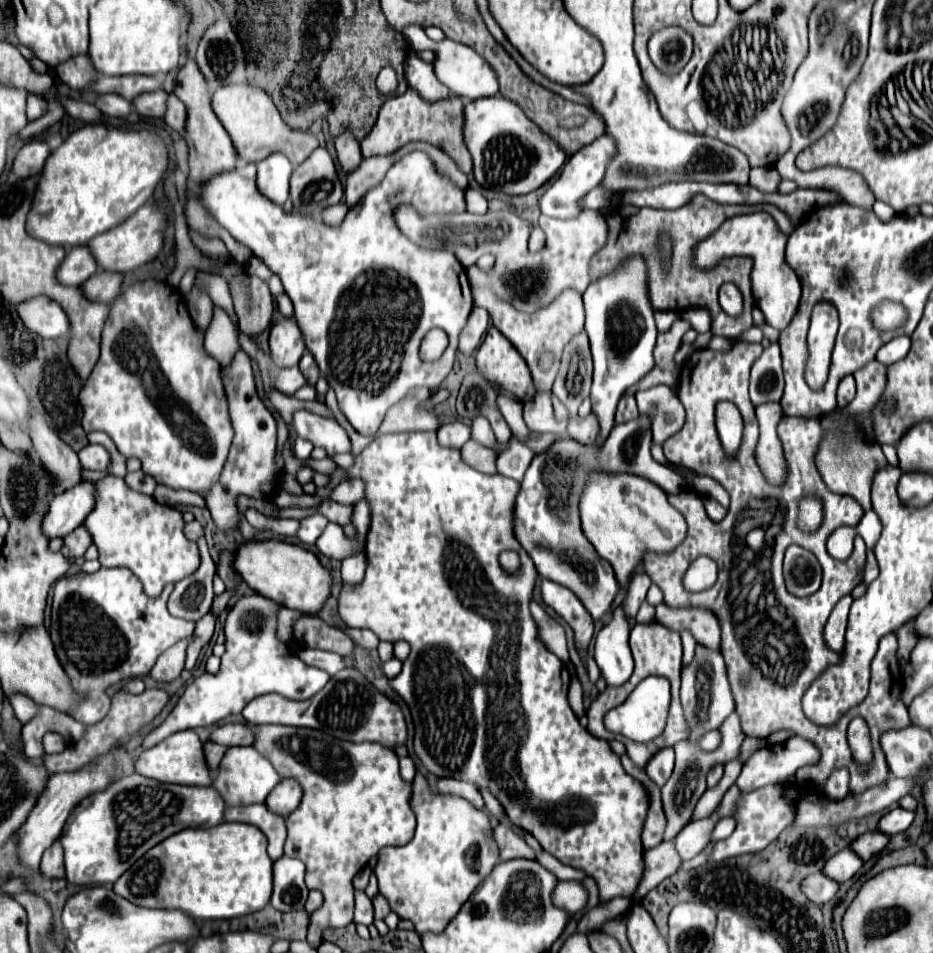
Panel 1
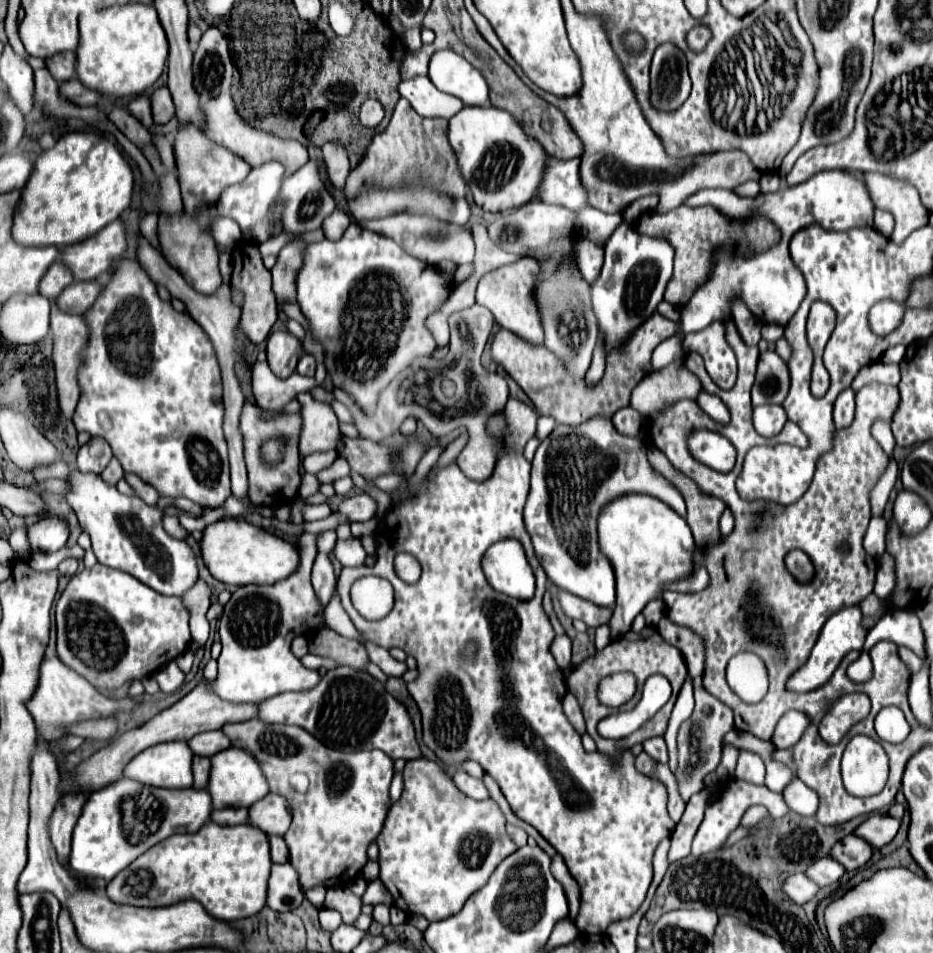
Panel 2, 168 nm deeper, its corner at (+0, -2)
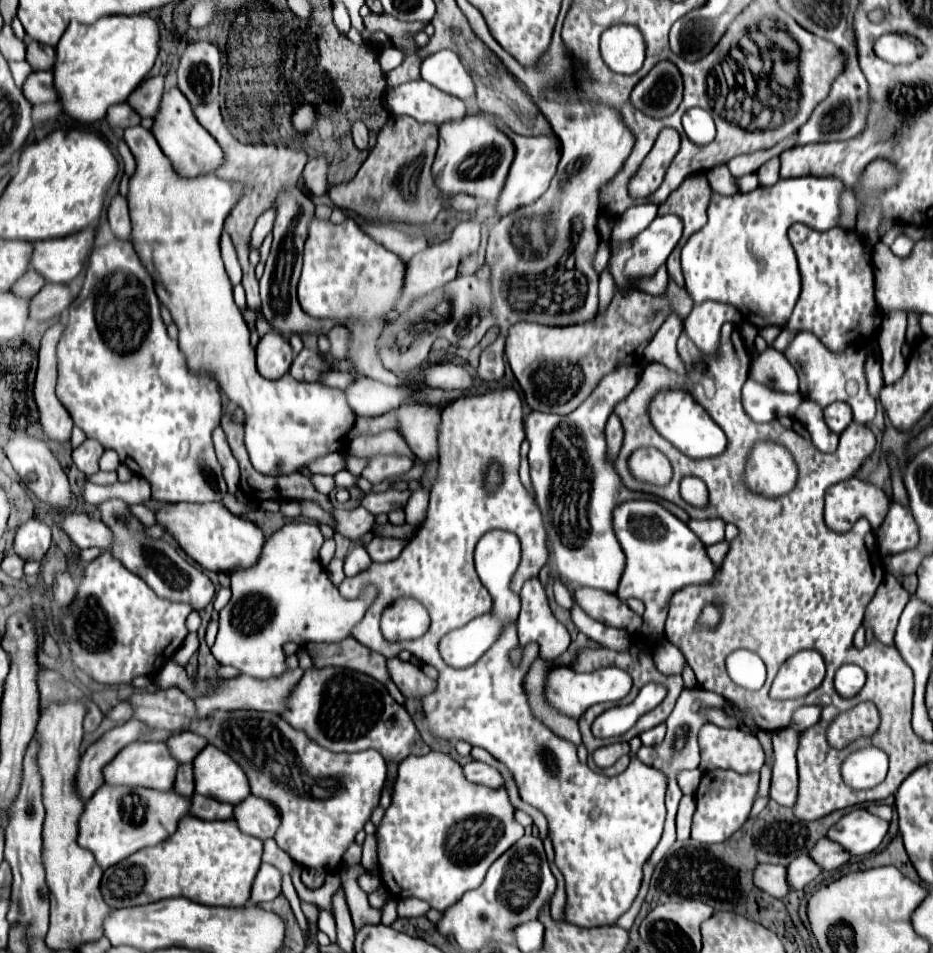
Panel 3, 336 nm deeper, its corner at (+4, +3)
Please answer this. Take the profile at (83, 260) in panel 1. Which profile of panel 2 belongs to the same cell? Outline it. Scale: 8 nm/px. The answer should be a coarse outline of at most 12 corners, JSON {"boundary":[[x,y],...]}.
{"boundary":[[55,260],[39,282],[39,294],[55,300],[73,282],[71,272]]}

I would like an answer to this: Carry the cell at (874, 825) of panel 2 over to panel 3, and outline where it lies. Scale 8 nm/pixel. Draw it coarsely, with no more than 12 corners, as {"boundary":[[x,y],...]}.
{"boundary":[[853,809],[827,837],[851,855],[875,851],[889,823],[867,809]]}

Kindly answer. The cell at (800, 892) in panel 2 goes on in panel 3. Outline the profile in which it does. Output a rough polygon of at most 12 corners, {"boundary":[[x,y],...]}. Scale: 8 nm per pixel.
{"boundary":[[759,865],[755,883],[777,899],[787,897],[787,867]]}

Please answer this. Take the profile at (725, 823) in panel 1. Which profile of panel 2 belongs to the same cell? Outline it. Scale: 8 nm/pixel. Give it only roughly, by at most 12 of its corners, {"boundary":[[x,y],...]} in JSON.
{"boundary":[[751,806],[741,826],[755,826],[769,816],[765,806]]}

